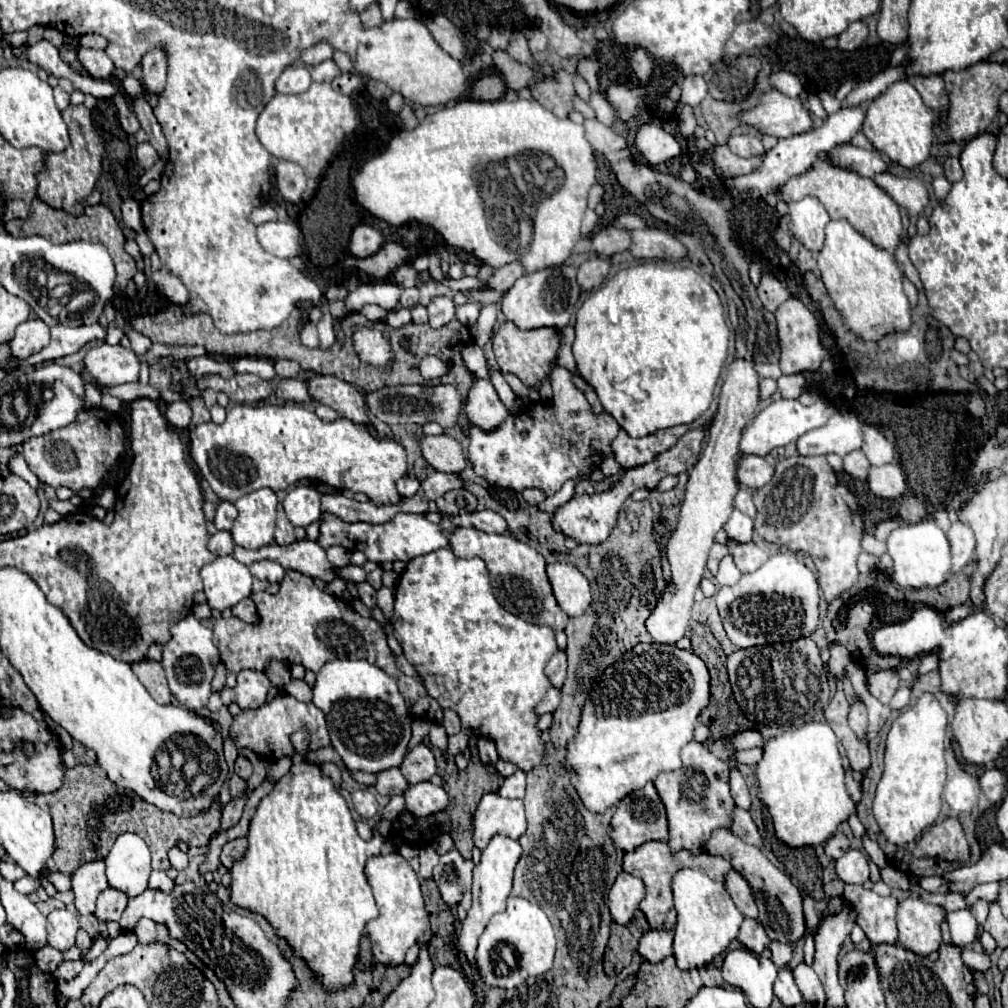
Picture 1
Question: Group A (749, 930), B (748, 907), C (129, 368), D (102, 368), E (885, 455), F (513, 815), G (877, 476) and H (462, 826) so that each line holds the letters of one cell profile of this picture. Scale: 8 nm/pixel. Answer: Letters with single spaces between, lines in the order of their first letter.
A
B
C D
E
F
G
H

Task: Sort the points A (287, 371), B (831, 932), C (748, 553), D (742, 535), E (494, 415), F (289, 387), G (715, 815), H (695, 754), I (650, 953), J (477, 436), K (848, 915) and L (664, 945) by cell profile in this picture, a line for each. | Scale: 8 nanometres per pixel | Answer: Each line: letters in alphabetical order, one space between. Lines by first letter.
A
B K
C
D
E
F
G H
I L
J

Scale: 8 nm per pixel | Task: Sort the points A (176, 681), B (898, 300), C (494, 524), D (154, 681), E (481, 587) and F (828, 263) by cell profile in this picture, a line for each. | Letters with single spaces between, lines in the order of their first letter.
A
B F
C
D
E

